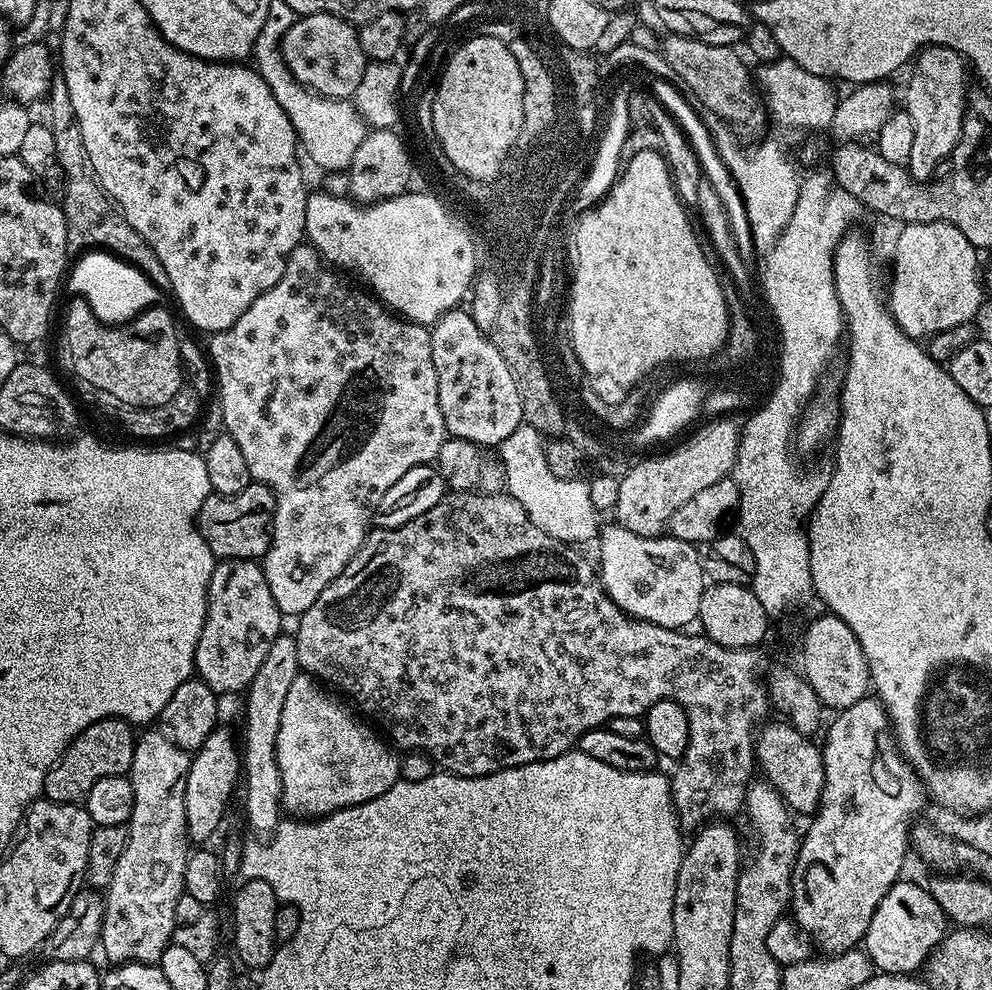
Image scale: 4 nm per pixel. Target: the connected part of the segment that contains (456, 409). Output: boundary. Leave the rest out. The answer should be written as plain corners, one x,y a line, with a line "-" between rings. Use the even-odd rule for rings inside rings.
457,306
431,325
430,350
438,374
438,406
449,437
464,439
485,450
495,449
524,423
522,401
510,366
498,354
485,329
474,322
471,311

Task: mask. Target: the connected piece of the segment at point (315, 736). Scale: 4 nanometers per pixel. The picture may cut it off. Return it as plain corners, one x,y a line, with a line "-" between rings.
307,674
296,676
286,693
282,722
278,725
276,761
284,783
282,808
293,817
319,818
343,808
353,808
362,802
370,802
378,798
378,794
386,794
386,790
390,790
390,786
400,779
400,756
383,739
380,741
351,707
343,708
335,698
321,681

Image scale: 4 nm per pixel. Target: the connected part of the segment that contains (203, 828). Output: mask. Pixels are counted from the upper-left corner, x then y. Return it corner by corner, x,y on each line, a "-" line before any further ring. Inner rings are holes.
217,726
206,742
197,748
192,756
192,765
186,774
186,826
188,827
188,839
193,845
200,846
203,840
208,840
220,828
220,823
224,820
224,811
228,808
228,799
232,796
232,791
237,791
238,779
242,774
242,752
238,747
238,740
232,737
232,732
223,726

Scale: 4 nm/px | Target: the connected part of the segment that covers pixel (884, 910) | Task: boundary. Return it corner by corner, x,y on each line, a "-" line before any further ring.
901,878
890,890
886,898
878,902
874,918
862,941
862,948
872,961
873,969
880,972
897,974
916,974
927,965
928,957
940,947
945,935
946,917
942,906
934,902
923,883
915,884
912,880

